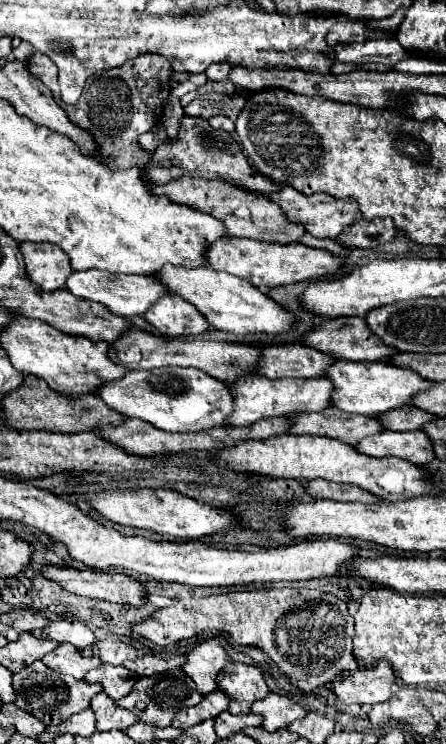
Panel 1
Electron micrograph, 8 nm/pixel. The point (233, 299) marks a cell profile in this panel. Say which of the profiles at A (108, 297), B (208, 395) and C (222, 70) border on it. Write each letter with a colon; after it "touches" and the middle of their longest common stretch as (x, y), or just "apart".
A: touches (164, 283)
B: apart
C: apart

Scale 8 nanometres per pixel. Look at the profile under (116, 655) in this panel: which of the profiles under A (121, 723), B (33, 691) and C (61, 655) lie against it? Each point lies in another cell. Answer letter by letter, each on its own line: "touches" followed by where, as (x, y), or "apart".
A: apart
B: apart
C: touches (91, 656)

